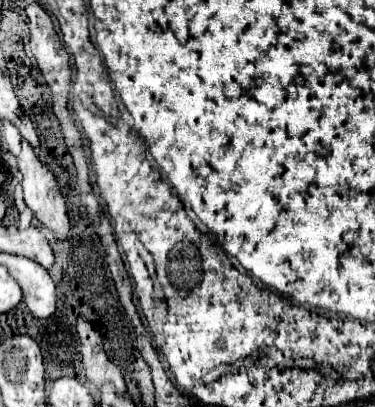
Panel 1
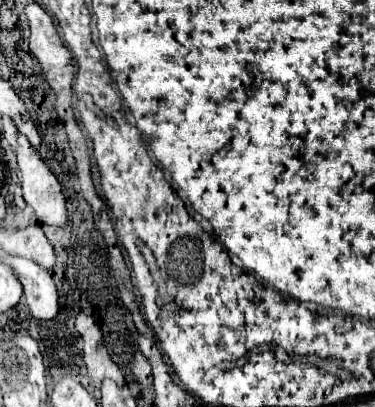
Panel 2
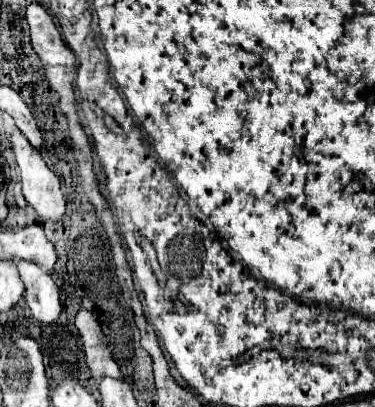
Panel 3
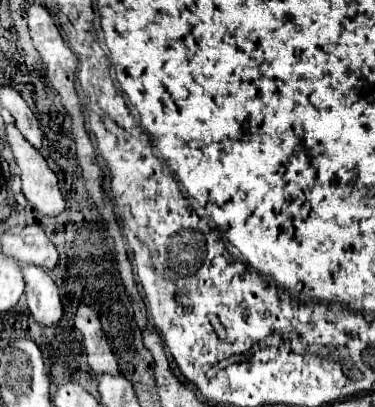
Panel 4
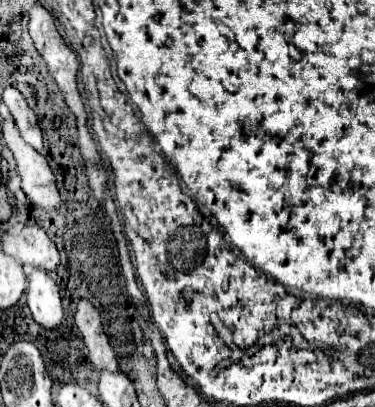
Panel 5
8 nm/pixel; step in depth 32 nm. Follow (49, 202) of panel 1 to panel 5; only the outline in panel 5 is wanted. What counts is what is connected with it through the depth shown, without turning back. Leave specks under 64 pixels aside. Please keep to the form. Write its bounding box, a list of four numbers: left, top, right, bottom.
[2,118,60,210]

